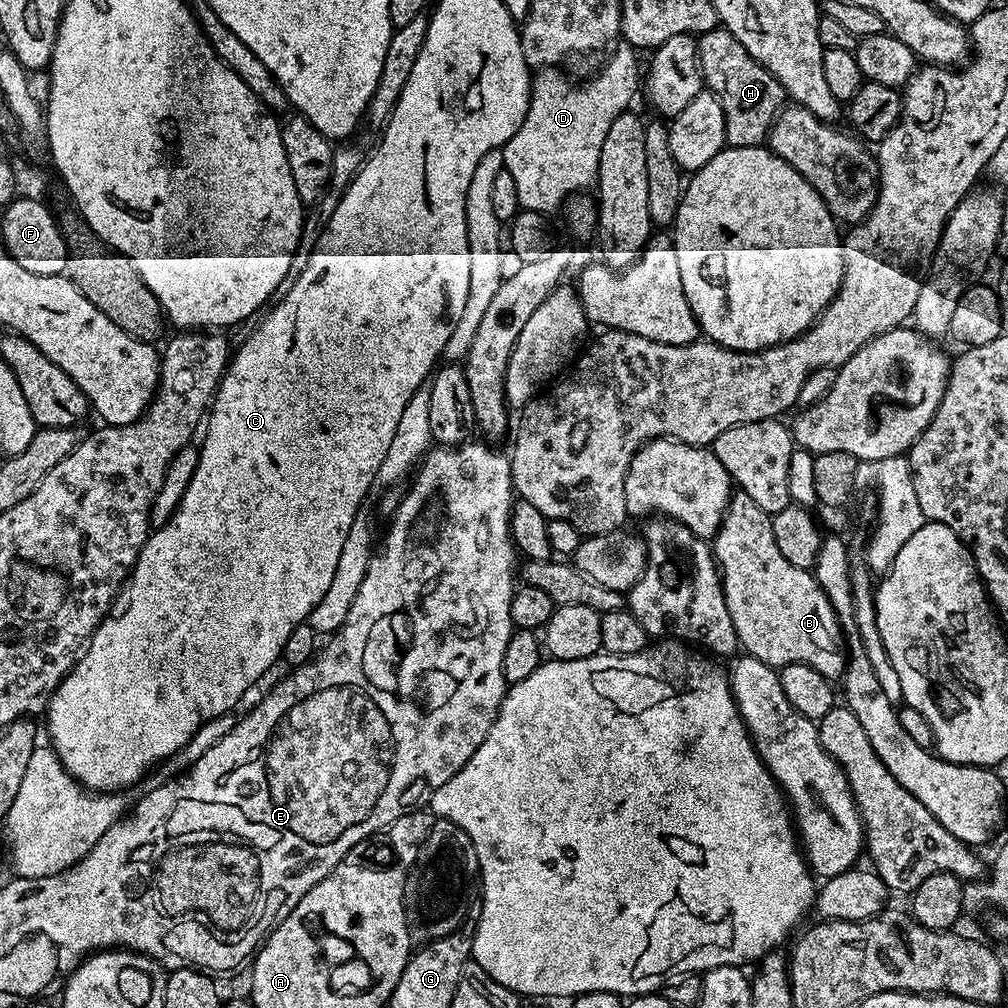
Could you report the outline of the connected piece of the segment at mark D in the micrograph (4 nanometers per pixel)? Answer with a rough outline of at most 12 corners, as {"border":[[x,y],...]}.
{"border":[[620,42],[581,88],[531,77],[502,149],[521,209],[597,183],[606,133],[642,84]]}

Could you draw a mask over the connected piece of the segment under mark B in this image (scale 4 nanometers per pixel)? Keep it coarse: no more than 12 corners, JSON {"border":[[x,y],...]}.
{"border":[[733,495],[710,547],[740,648],[829,678],[841,621]]}

